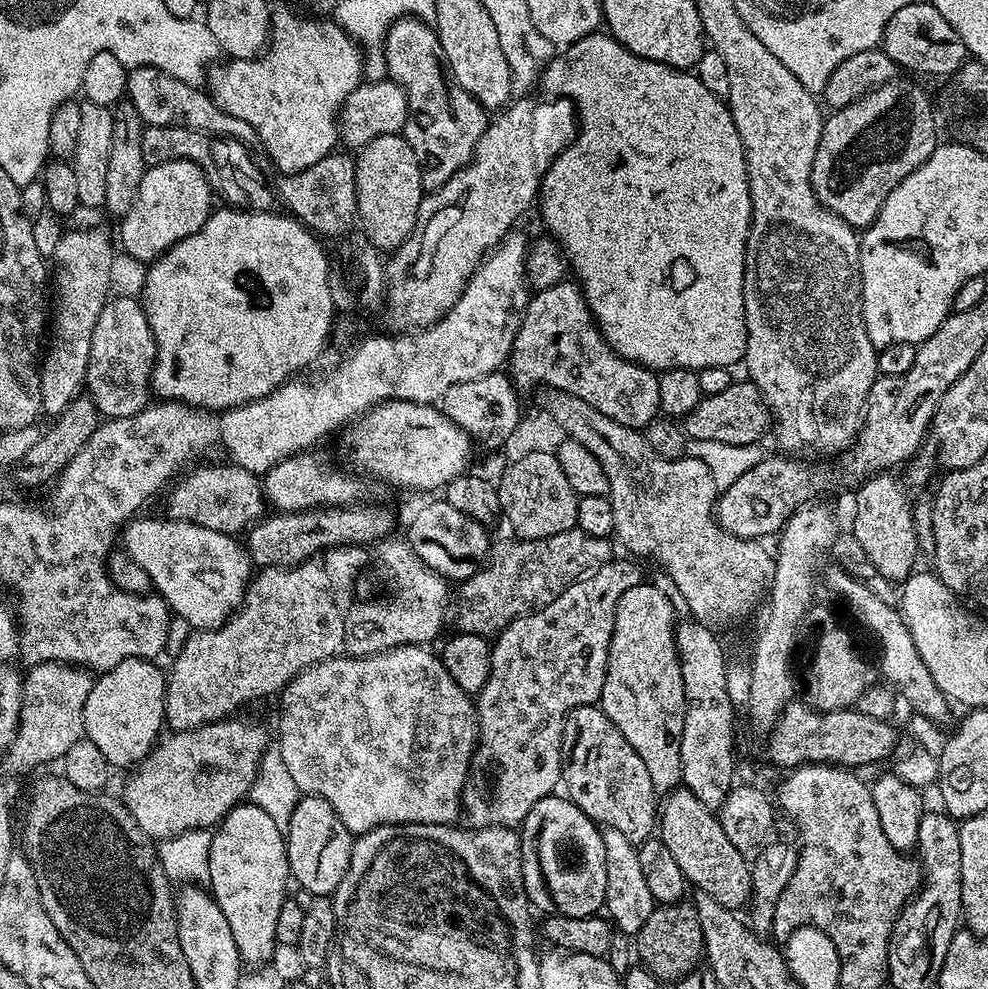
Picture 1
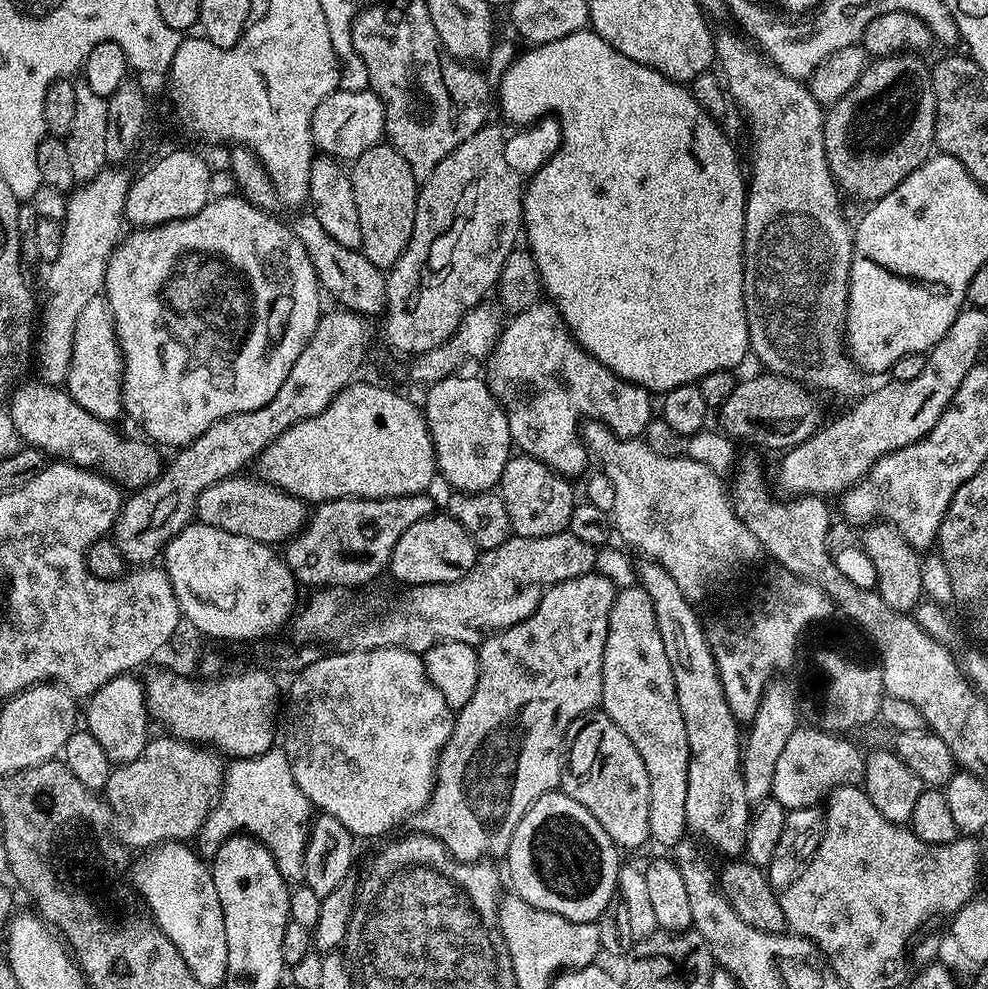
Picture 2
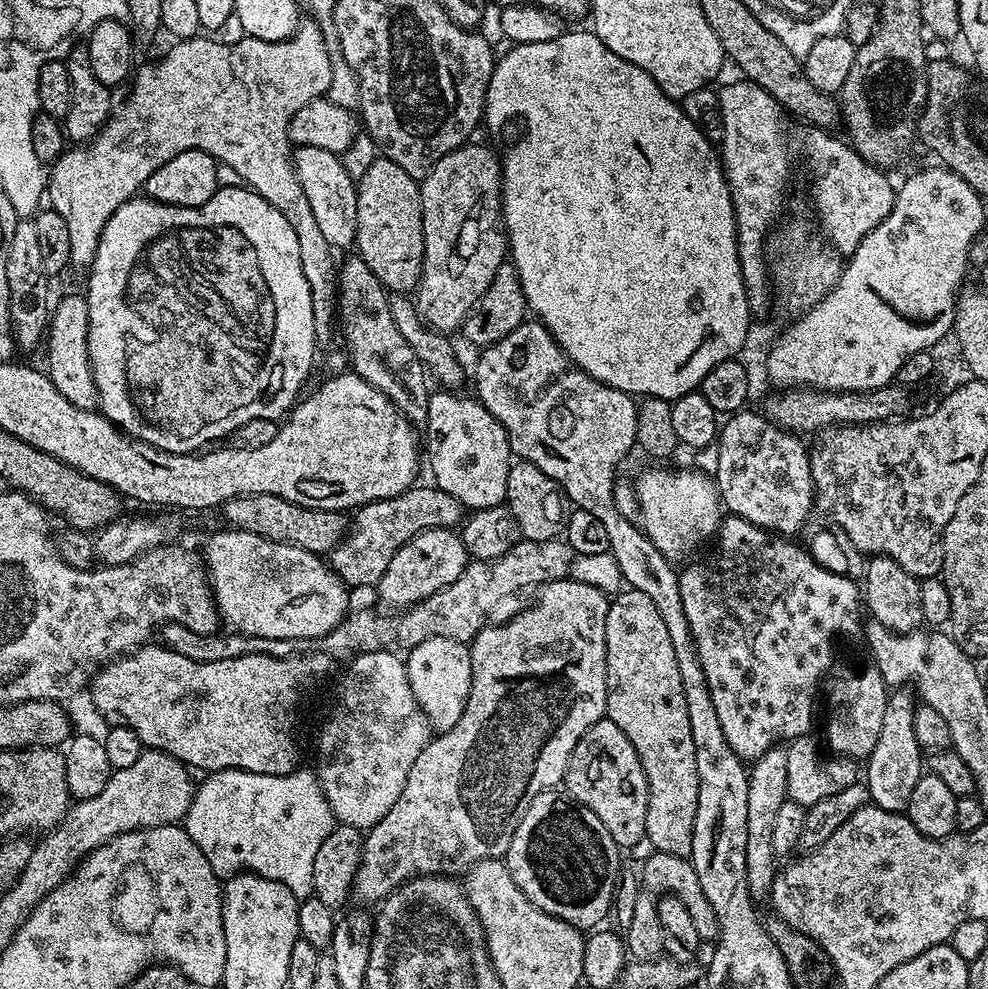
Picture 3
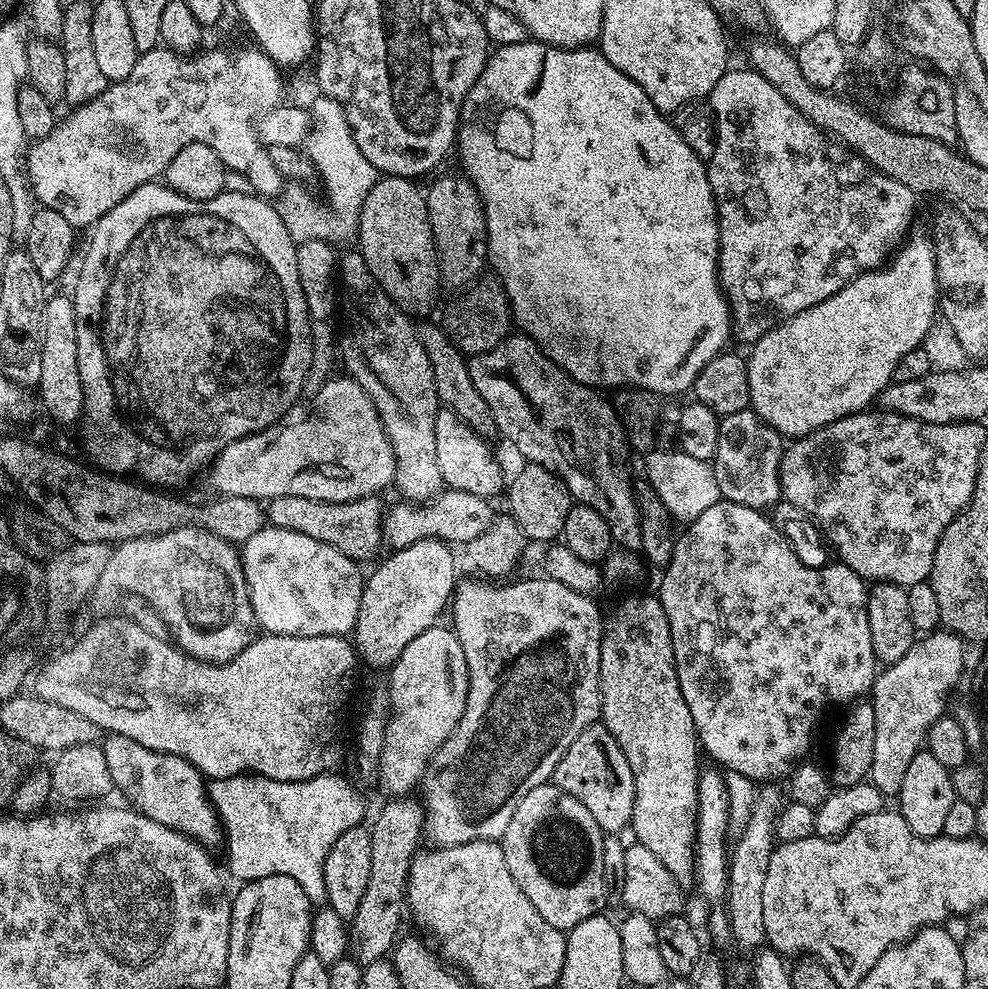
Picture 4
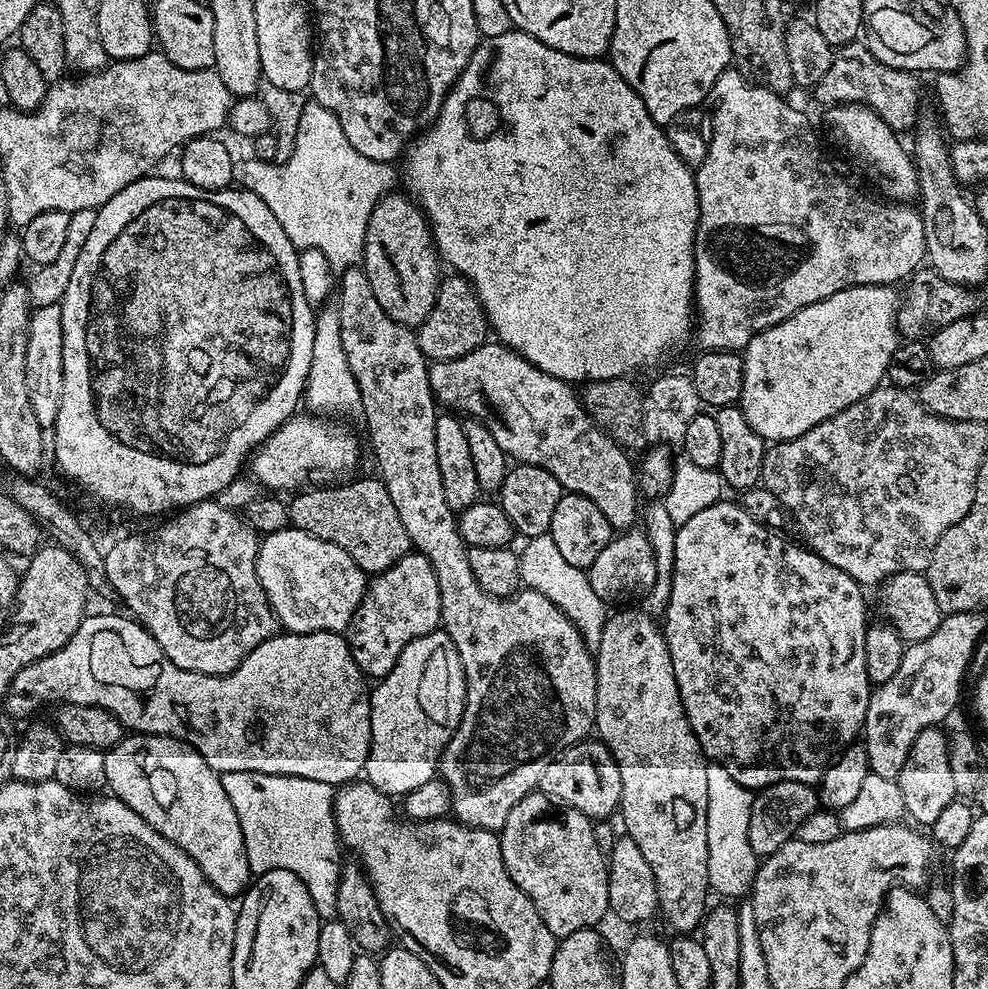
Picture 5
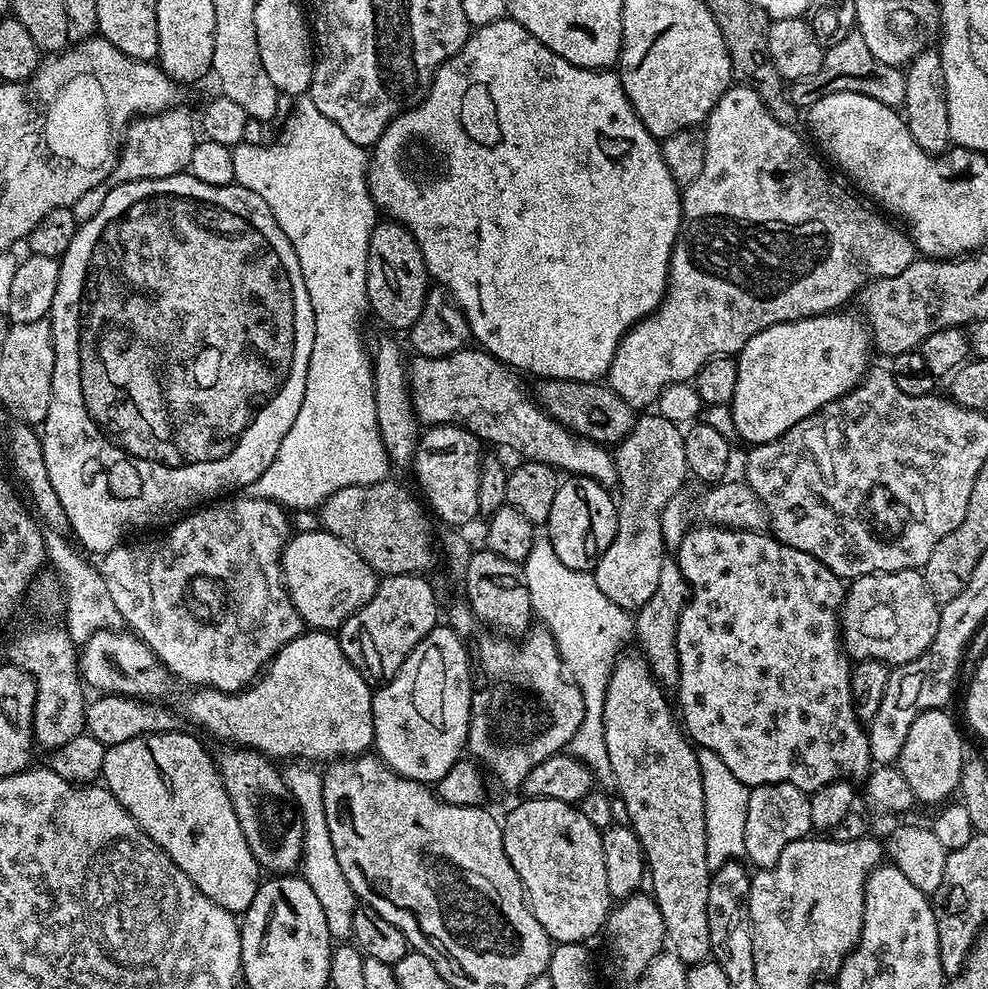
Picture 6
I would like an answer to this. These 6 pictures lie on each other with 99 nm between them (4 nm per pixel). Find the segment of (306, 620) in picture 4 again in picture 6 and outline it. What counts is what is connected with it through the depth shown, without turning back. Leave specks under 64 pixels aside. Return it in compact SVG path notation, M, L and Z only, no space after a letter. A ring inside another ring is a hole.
M323 530L296 532L284 547L284 554L280 557L280 570L282 583L288 589L292 605L304 619L305 625L312 630L339 629L346 622L346 618L350 618L359 608L366 606L366 602L370 602L378 583L378 573L346 541Z

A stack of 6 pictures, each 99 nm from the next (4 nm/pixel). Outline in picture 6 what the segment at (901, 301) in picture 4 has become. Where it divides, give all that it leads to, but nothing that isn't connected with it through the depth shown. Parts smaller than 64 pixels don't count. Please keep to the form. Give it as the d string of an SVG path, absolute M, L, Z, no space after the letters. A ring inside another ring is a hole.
M837 310L825 312L822 316L782 322L754 334L754 338L746 342L736 360L738 386L734 386L734 398L730 405L736 435L741 441L745 440L745 445L765 444L786 434L790 426L802 422L802 418L810 418L810 414L844 396L864 379L870 368L868 355L873 355L874 345L867 323L859 315L856 316L851 316L848 310Z

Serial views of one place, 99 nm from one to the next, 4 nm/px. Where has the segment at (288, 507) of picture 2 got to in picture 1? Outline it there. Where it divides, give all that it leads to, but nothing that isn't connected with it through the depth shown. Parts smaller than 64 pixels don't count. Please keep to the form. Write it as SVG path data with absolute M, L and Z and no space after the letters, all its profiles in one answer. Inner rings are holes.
M231 462L223 463L190 473L169 494L167 515L173 520L189 520L191 524L206 526L228 536L247 533L249 527L265 515L264 485L261 477L250 470Z

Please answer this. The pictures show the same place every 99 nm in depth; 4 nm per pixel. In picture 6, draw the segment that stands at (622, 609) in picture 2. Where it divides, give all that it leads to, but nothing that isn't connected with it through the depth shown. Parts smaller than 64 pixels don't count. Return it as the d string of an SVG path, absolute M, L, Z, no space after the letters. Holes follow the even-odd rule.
M621 655L612 667L602 710L606 754L614 770L615 791L620 792L632 833L640 839L644 863L650 873L650 895L662 914L667 947L686 966L700 964L710 956L710 918L706 906L710 898L710 869L706 862L706 810L702 794L702 772L698 770L697 749L682 731L677 713L668 705L665 689L652 676L643 655Z

